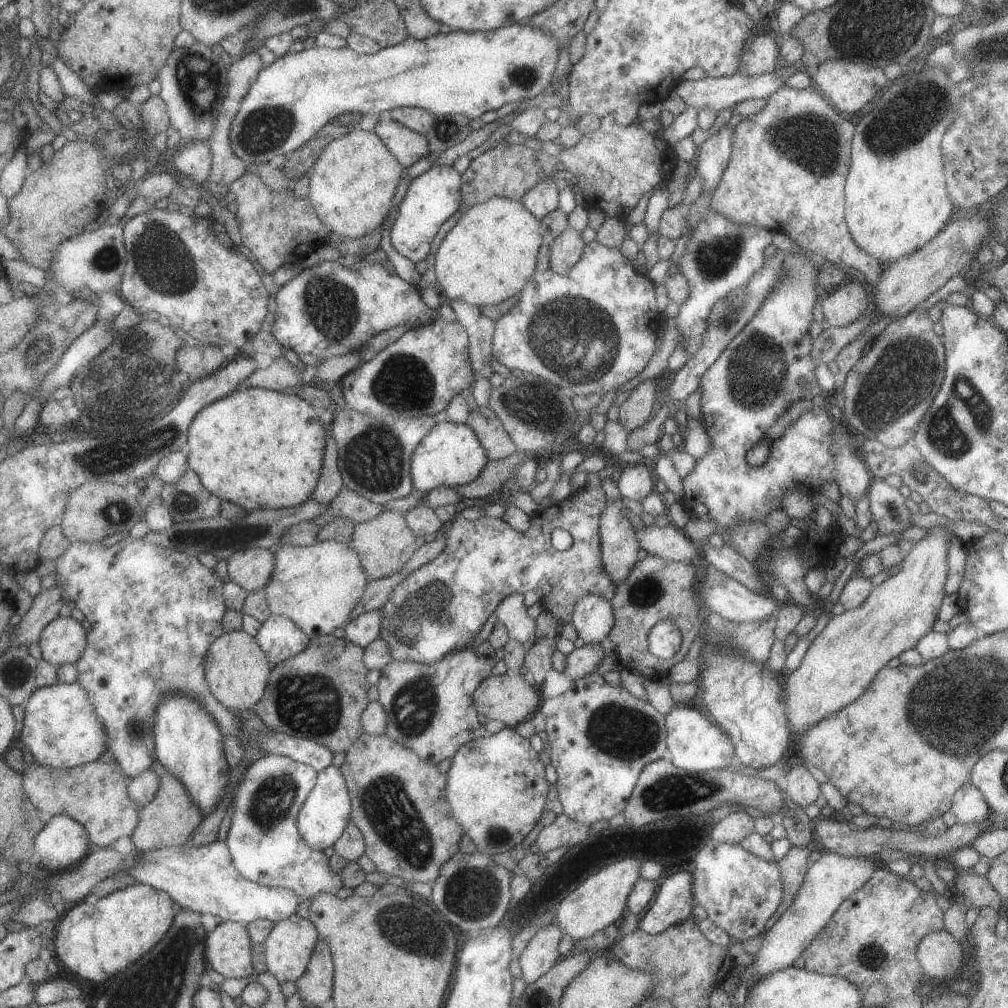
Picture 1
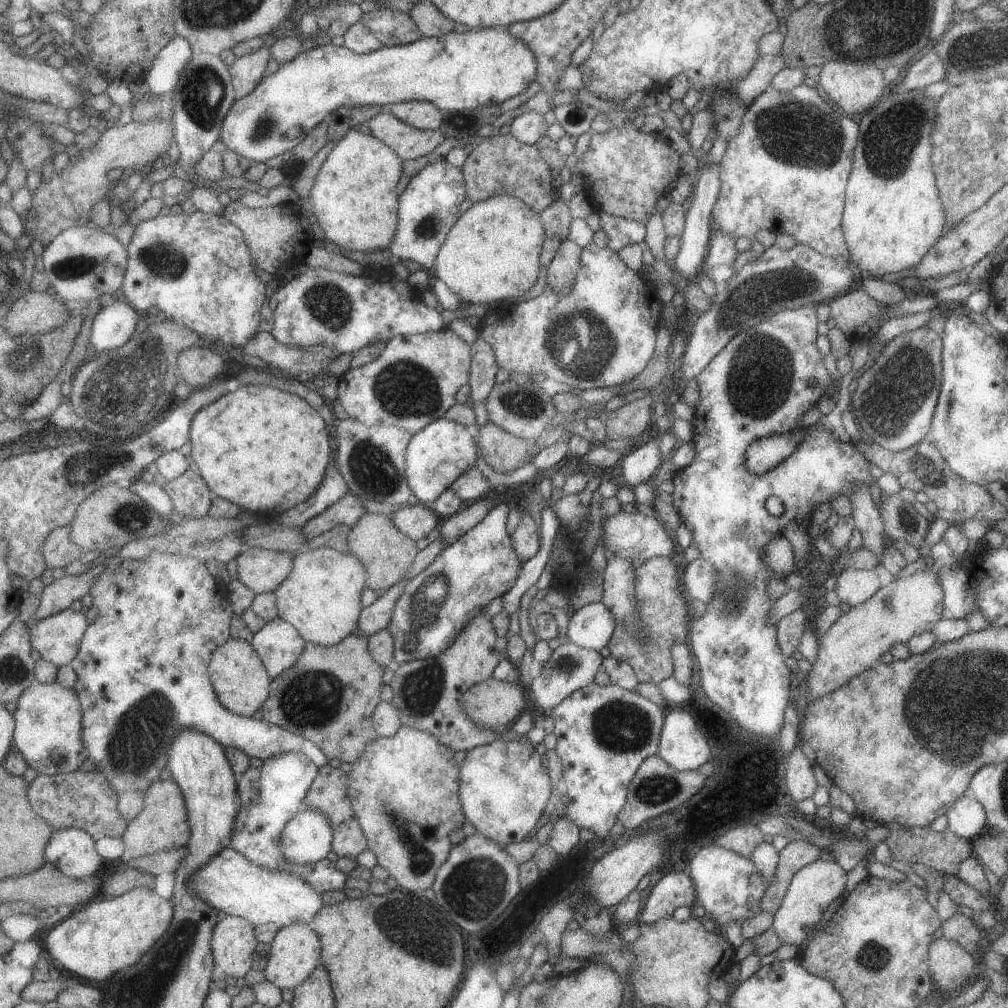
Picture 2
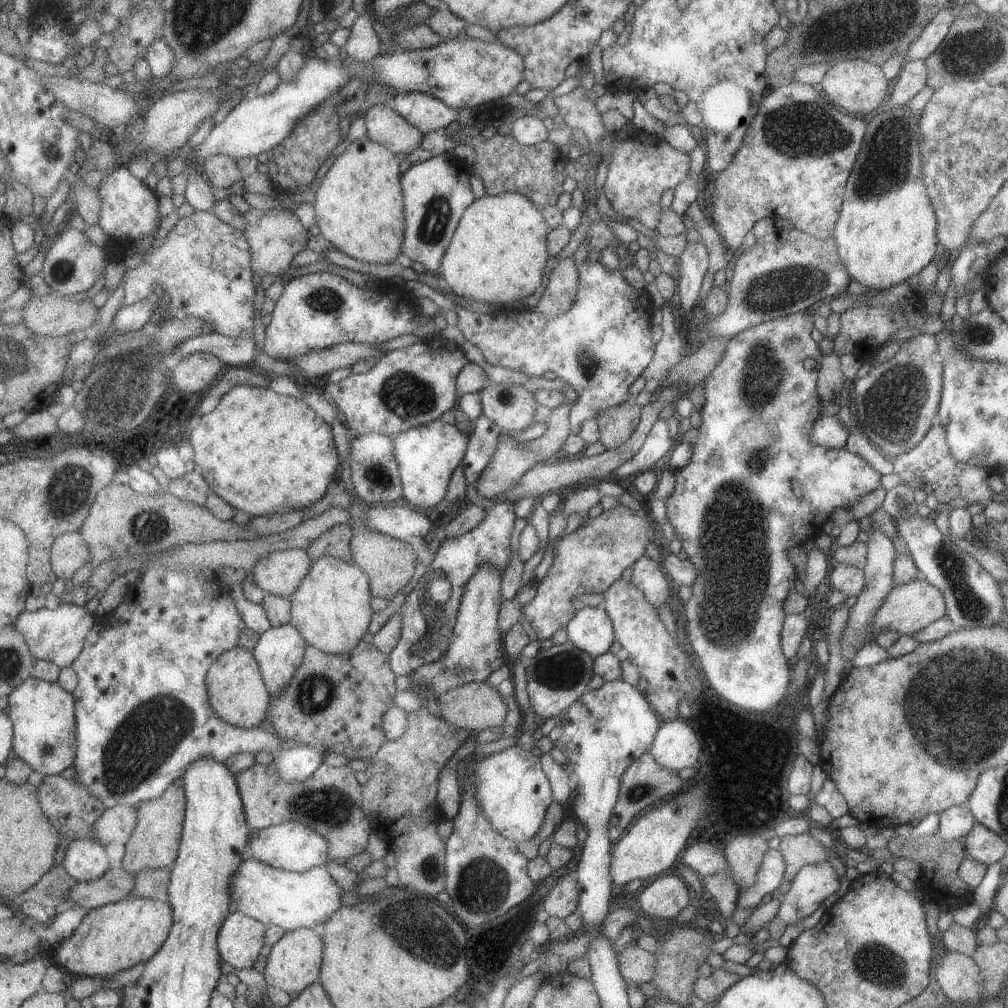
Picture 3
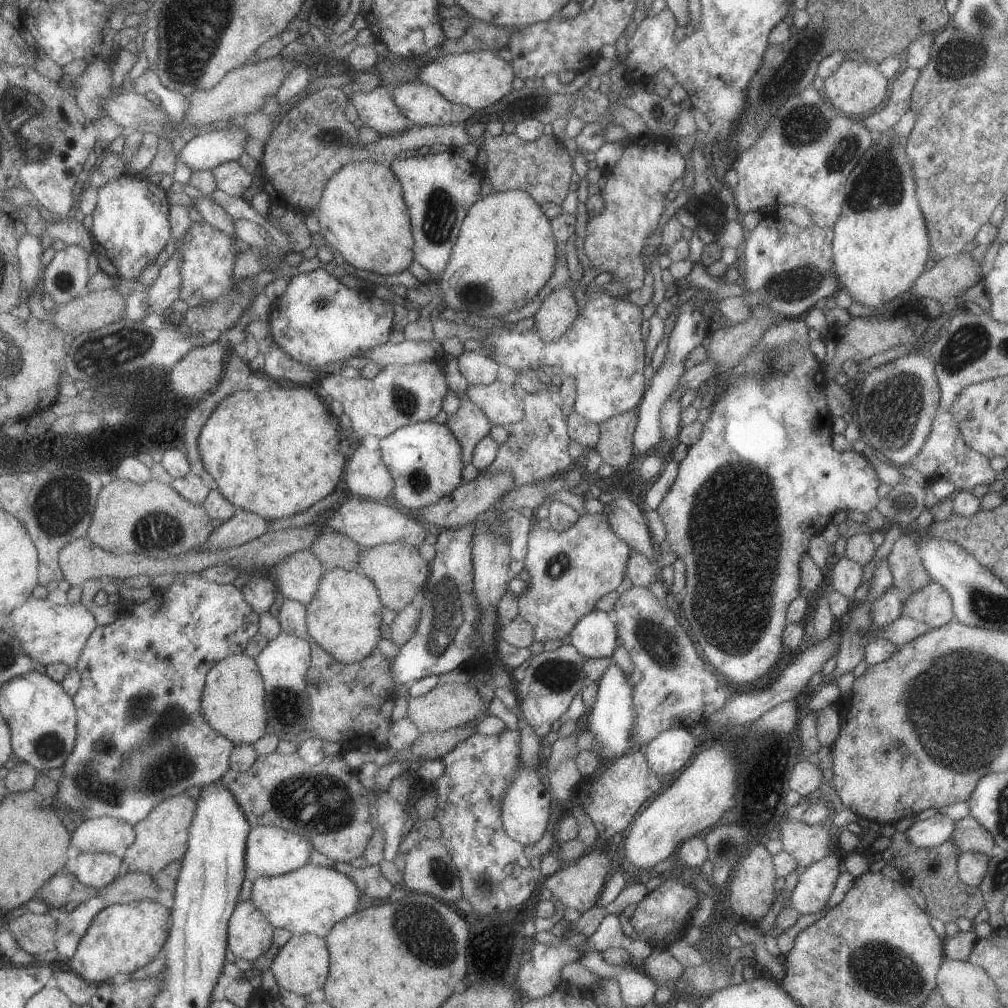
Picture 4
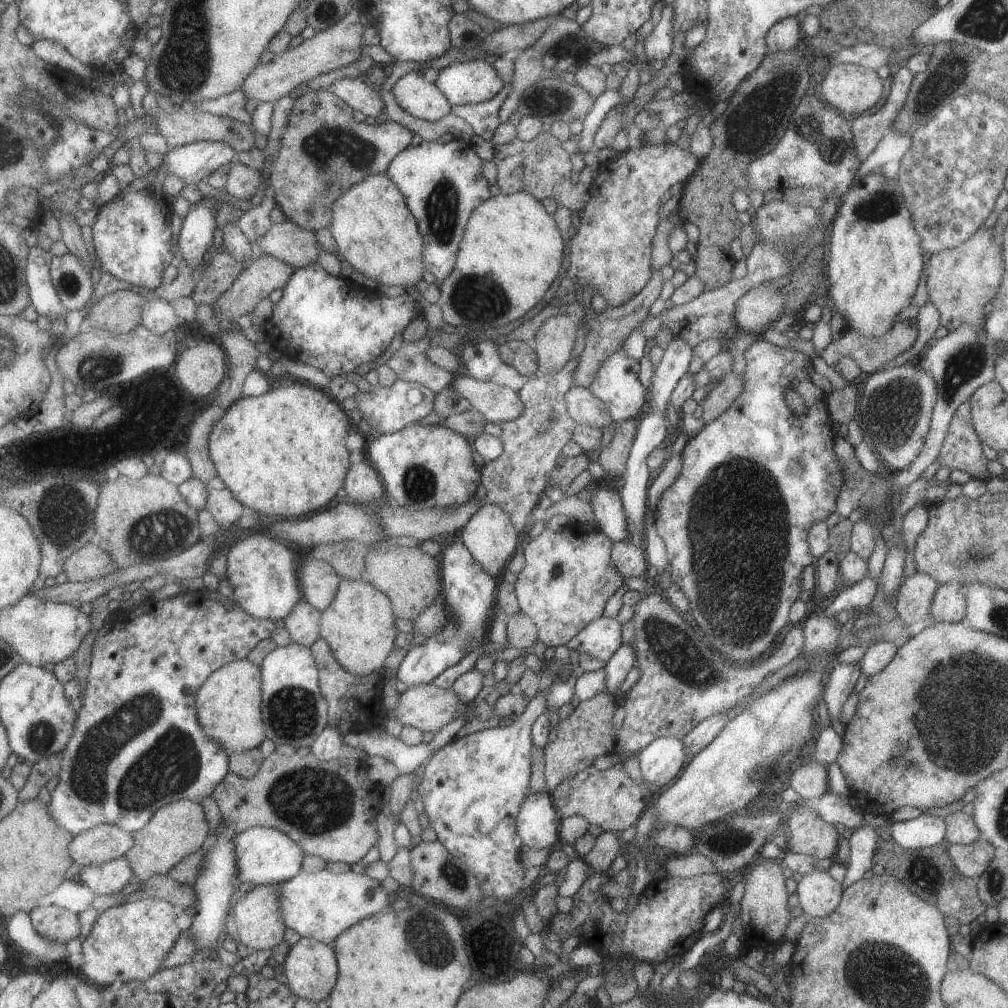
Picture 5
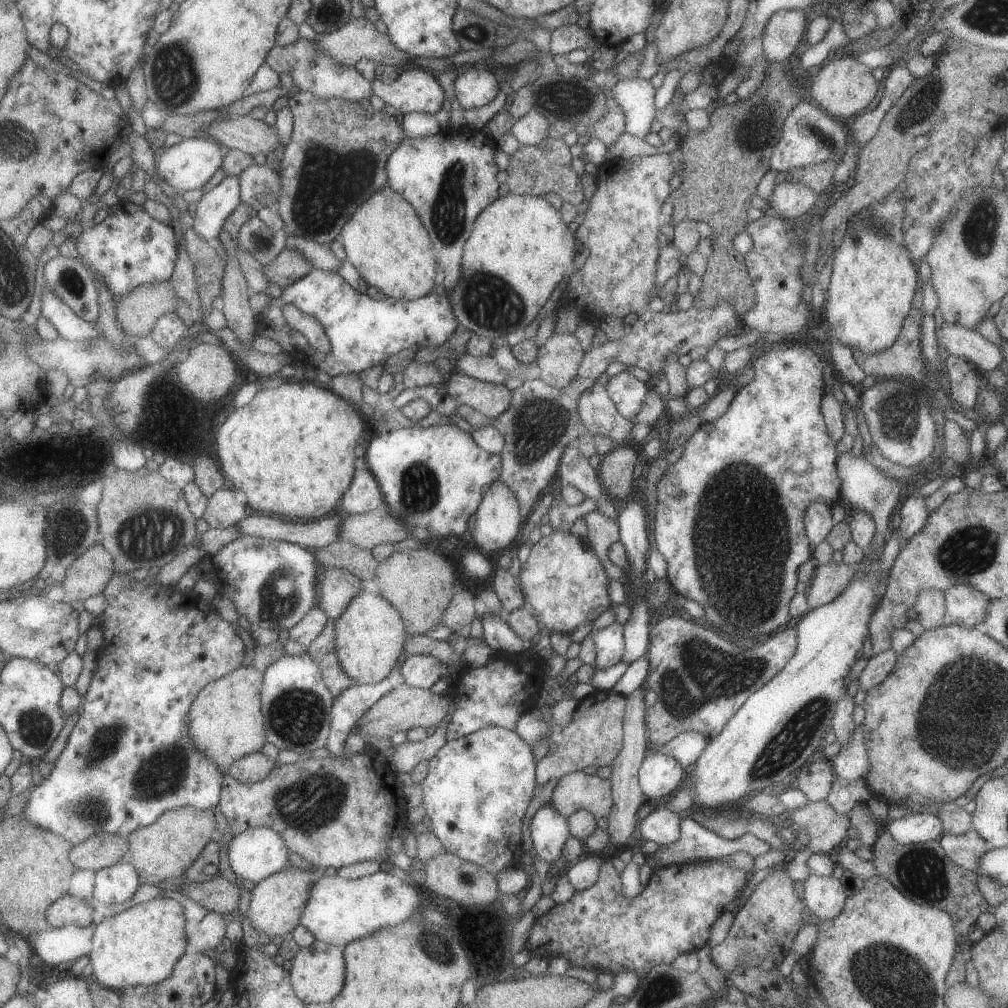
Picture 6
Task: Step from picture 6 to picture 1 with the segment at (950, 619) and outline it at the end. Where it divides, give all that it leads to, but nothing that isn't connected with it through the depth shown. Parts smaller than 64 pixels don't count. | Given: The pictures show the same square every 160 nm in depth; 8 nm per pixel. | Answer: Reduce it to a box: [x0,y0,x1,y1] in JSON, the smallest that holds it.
[784,528,953,746]

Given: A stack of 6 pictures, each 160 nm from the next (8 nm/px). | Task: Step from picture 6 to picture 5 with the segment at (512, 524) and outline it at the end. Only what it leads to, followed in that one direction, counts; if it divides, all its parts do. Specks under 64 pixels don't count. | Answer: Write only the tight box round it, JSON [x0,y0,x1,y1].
[457,503,519,581]

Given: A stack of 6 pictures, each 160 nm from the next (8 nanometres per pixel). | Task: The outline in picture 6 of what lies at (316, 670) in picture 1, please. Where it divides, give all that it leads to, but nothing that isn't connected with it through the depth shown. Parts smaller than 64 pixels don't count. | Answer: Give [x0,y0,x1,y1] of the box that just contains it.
[306,618,352,698]

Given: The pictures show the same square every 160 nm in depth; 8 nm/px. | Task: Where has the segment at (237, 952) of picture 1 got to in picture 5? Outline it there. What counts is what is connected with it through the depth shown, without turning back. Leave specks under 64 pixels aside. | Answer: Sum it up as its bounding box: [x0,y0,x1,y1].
[233,884,286,954]

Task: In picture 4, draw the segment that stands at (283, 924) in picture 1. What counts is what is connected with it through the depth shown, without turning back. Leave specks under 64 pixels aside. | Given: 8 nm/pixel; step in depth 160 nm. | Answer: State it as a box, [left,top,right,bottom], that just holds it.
[269,933,329,997]

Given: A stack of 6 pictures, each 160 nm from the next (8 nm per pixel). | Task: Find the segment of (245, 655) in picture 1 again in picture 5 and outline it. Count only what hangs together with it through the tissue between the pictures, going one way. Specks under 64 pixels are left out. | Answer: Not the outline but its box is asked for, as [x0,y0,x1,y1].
[195,658,265,754]

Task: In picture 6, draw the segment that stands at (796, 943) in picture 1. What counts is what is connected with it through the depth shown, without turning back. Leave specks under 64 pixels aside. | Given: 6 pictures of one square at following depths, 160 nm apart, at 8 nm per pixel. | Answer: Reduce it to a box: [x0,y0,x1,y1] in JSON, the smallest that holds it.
[803,874,846,920]

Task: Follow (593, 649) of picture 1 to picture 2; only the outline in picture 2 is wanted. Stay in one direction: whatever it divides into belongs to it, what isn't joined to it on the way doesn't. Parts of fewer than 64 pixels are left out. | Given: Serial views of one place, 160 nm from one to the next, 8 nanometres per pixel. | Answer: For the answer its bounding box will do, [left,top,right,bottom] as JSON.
[530,642,602,710]

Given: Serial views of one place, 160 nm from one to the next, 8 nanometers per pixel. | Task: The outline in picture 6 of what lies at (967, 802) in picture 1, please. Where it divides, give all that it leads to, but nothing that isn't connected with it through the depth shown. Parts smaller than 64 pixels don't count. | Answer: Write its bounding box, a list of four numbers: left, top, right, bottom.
[884,813,943,845]

